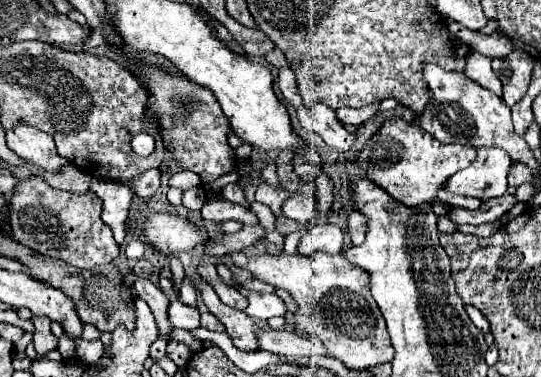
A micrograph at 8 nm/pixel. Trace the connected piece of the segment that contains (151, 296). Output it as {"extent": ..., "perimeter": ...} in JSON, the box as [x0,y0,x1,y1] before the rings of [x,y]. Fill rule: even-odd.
{"extent":[133,279,171,339],"perimeter":[[[137,279],[135,285],[133,285],[133,289],[135,289],[137,297],[143,299],[151,307],[151,311],[155,315],[155,321],[157,321],[157,327],[159,327],[159,335],[163,335],[163,337],[169,339],[169,331],[171,331],[169,329],[171,323],[167,319],[169,299],[165,297],[165,293],[157,285],[153,285],[149,279]]]}

